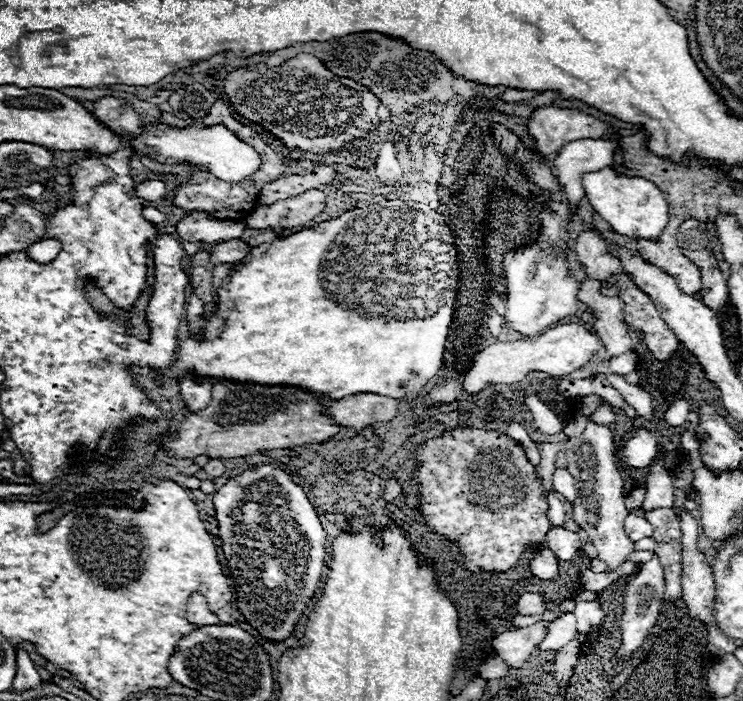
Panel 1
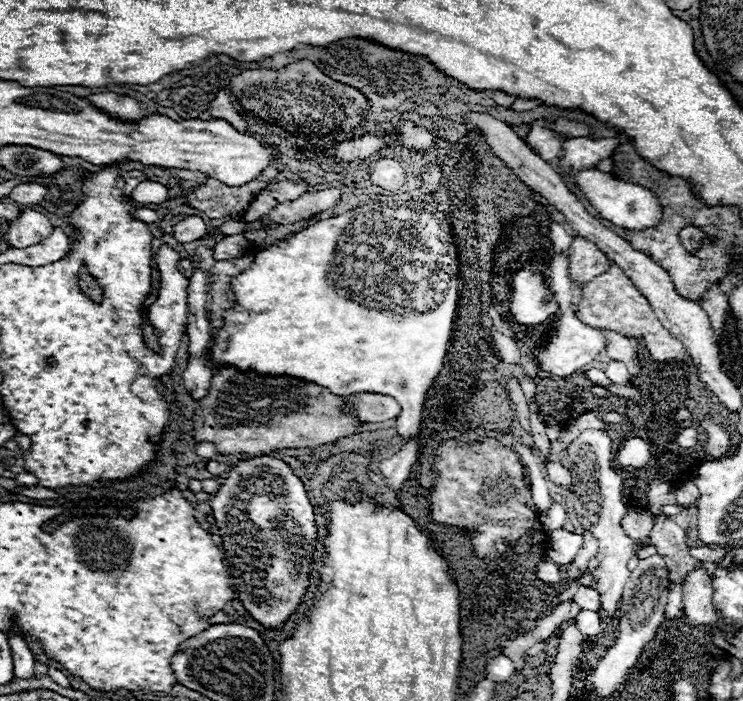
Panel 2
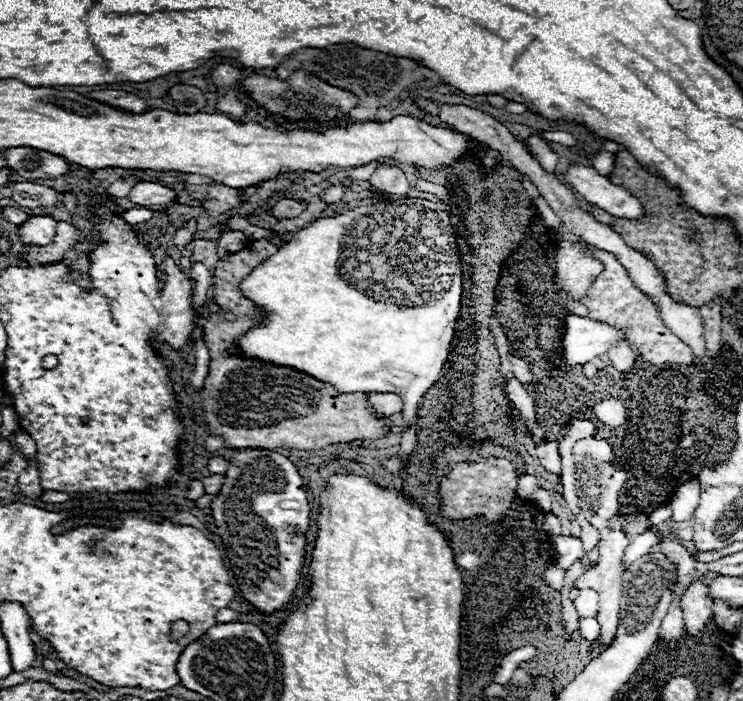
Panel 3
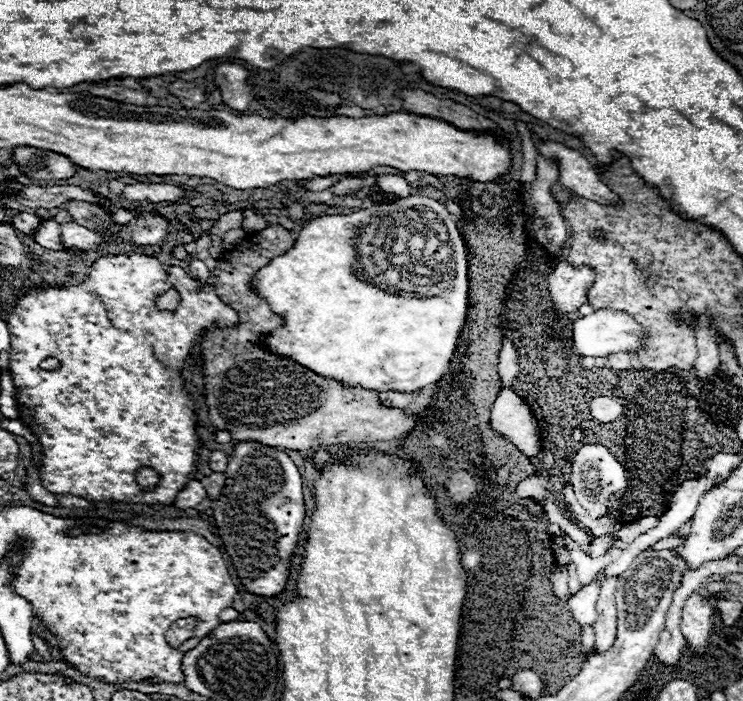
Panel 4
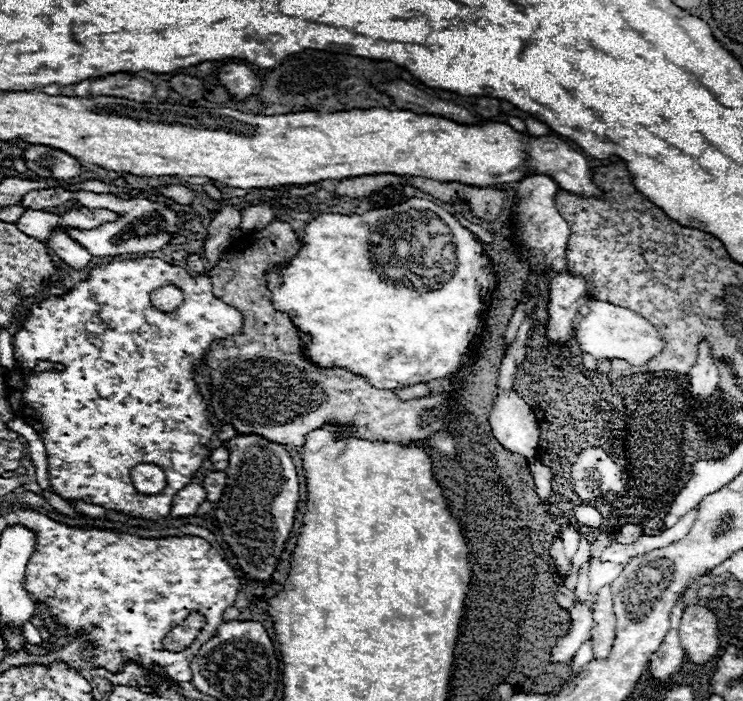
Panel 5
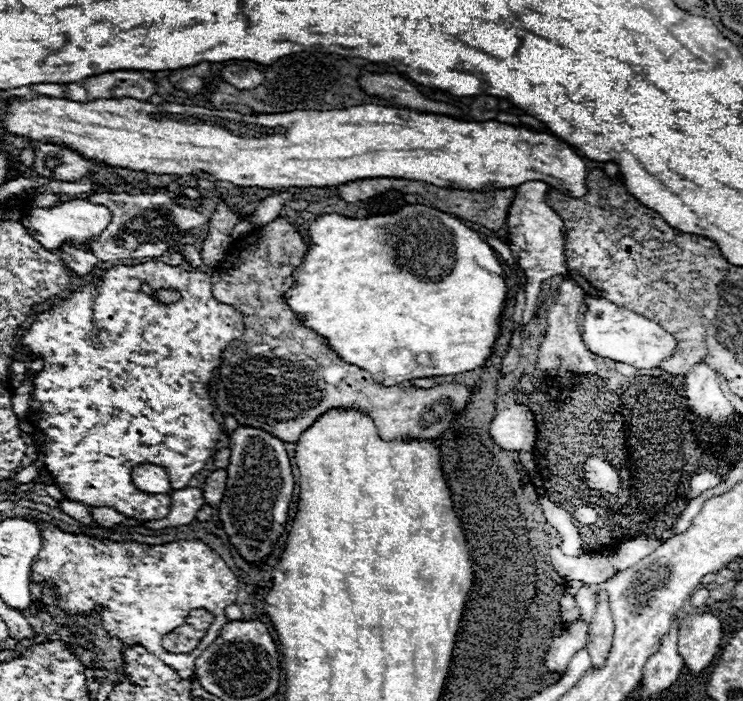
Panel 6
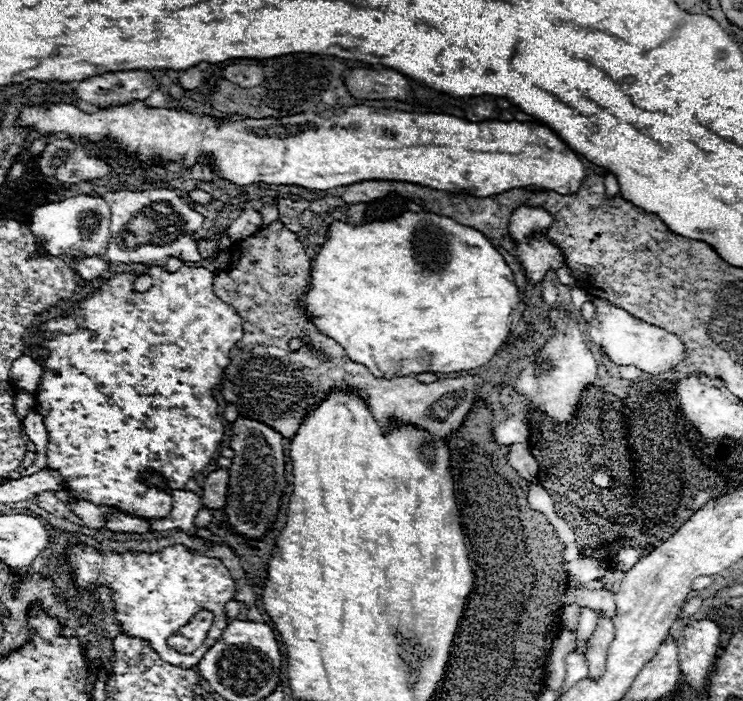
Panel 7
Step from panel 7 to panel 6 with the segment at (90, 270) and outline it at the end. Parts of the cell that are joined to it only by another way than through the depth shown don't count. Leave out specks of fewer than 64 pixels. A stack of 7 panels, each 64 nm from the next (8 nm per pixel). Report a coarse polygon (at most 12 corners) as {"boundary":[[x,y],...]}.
{"boundary":[[64,244],[62,262],[76,274],[88,274],[98,258],[84,248]]}

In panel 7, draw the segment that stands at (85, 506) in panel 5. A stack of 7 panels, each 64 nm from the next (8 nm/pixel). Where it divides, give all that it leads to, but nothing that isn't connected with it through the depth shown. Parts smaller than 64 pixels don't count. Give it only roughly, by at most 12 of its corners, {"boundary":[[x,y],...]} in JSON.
{"boundary":[[110,514],[104,526],[112,532],[148,532],[148,520]]}

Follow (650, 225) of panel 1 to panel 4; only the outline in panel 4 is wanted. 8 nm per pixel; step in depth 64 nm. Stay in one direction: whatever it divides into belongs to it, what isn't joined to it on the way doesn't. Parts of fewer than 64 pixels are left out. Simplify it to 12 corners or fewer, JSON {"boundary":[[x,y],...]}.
{"boundary":[[554,140],[538,150],[560,162],[560,182],[582,198],[616,206],[594,166]]}

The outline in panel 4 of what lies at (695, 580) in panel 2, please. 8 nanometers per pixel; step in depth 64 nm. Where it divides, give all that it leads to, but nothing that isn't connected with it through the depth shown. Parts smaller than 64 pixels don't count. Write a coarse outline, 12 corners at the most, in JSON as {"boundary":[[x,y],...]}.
{"boundary":[[694,592],[682,608],[682,634],[706,654],[714,608]]}

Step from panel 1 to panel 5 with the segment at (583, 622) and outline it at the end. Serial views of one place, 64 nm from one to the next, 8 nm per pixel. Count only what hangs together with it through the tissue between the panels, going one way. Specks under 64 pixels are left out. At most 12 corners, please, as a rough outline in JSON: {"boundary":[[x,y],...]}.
{"boundary":[[590,640],[574,656],[576,674],[586,662],[592,660],[592,644]]}

